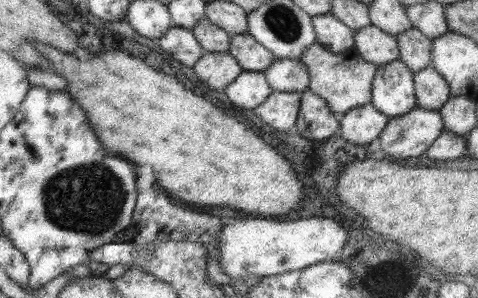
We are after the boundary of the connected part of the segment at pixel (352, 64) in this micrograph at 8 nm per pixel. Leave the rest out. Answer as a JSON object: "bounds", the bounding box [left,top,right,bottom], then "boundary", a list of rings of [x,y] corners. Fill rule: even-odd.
{"bounds":[298,42,377,116],"boundary":[[[314,42],[299,56],[298,60],[307,69],[309,76],[307,91],[324,100],[327,108],[335,116],[342,116],[352,108],[359,108],[371,102],[371,84],[376,75],[377,66],[366,62],[355,50],[332,53]]]}

